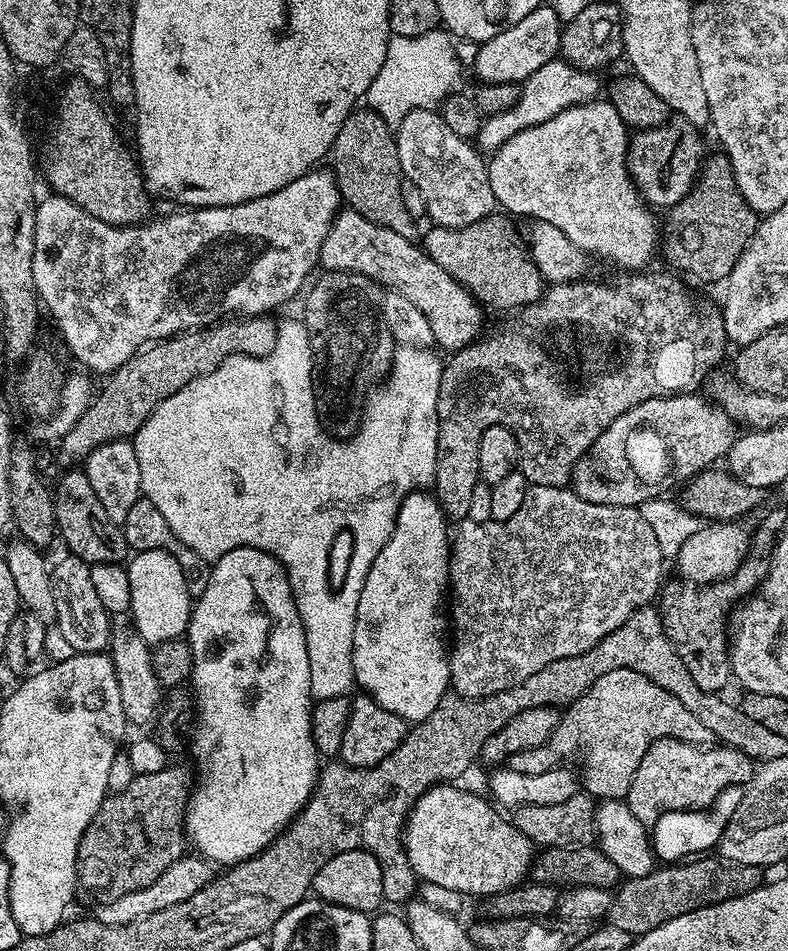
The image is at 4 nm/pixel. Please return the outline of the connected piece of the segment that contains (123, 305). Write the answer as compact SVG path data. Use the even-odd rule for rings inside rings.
M313 170L307 172L302 178L290 182L290 186L282 186L282 190L274 190L274 194L266 194L262 198L254 198L250 202L231 204L221 208L193 208L191 210L172 210L169 216L161 220L149 219L143 224L133 224L130 228L115 228L82 210L74 202L64 196L48 194L36 205L36 225L34 226L34 286L37 297L50 315L56 319L72 356L89 373L104 372L111 374L118 370L142 348L149 344L165 340L168 336L177 336L180 332L192 332L196 328L206 328L210 324L223 321L225 318L235 317L237 314L244 316L263 316L275 313L275 308L283 306L287 300L292 300L301 295L306 281L313 275L312 267L317 267L322 250L322 242L330 230L332 220L337 212L341 211L342 201L340 191L336 185L336 178L331 171Z

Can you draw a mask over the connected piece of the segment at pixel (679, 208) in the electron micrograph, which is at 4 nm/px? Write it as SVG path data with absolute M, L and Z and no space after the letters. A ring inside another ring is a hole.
M709 155L700 165L696 184L682 202L667 209L668 221L662 224L662 256L676 268L689 272L696 280L727 281L745 246L756 232L758 213L742 198L730 158Z

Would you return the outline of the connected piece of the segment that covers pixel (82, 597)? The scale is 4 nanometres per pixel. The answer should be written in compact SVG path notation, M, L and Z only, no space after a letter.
M64 554L57 564L51 565L52 589L54 590L54 606L56 607L55 623L60 626L62 635L70 642L76 654L81 652L104 652L112 638L113 621L106 606L102 606L102 598L94 591L94 578L90 565L71 554Z

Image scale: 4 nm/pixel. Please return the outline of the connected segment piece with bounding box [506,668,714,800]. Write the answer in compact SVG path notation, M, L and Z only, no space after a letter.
M629 668L622 670L610 670L610 674L602 674L586 694L567 705L563 709L560 724L554 730L554 734L542 746L534 746L534 750L522 750L514 754L506 762L507 767L518 770L518 774L546 774L546 770L561 767L567 756L577 752L580 755L580 764L584 767L582 772L582 788L587 795L600 800L624 800L627 797L630 786L634 782L634 774L650 746L657 738L669 740L681 740L687 744L699 744L708 746L713 743L713 736L710 730L699 718L694 718L682 702L674 694L662 690L650 678L638 674Z

